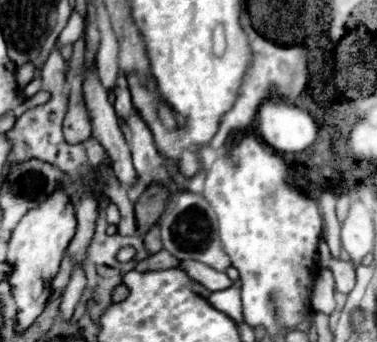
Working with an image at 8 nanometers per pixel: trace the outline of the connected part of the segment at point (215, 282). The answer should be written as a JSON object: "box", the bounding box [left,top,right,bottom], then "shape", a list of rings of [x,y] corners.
{"box":[181,260,233,292],"shape":[[[195,260],[181,262],[181,268],[191,276],[191,280],[197,280],[197,282],[203,284],[205,288],[209,288],[211,292],[215,292],[215,290],[225,290],[225,288],[229,288],[229,286],[233,284],[225,272],[219,272],[219,270],[215,270],[215,268],[205,266],[205,264],[197,264]]]}

